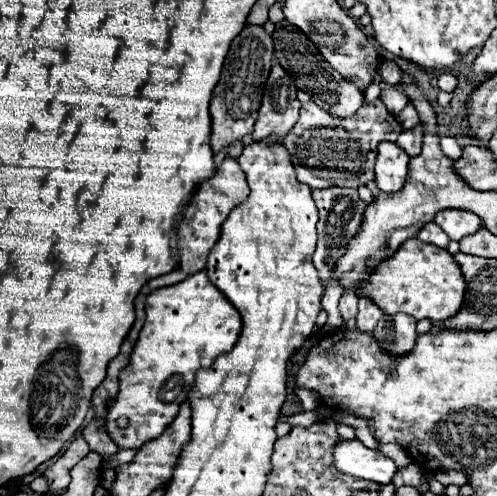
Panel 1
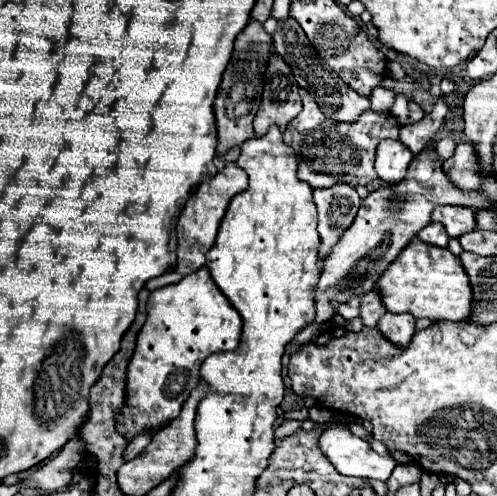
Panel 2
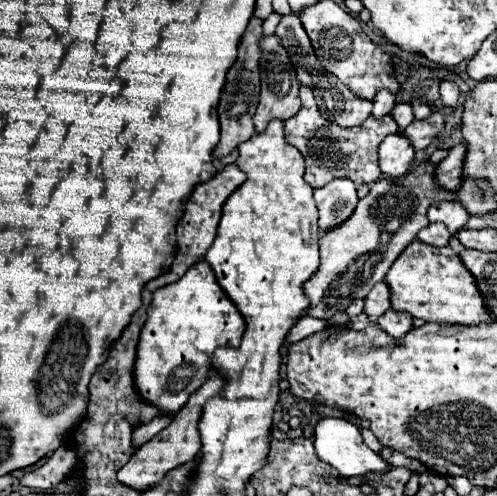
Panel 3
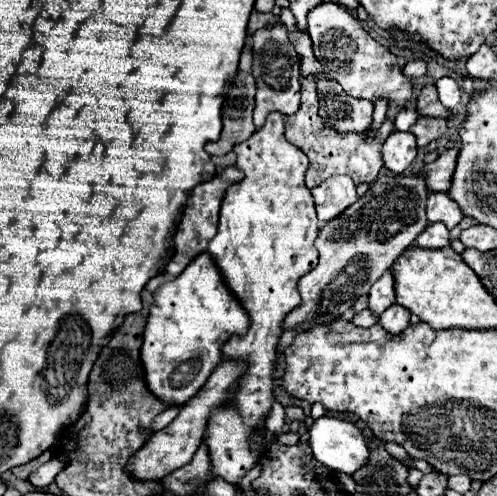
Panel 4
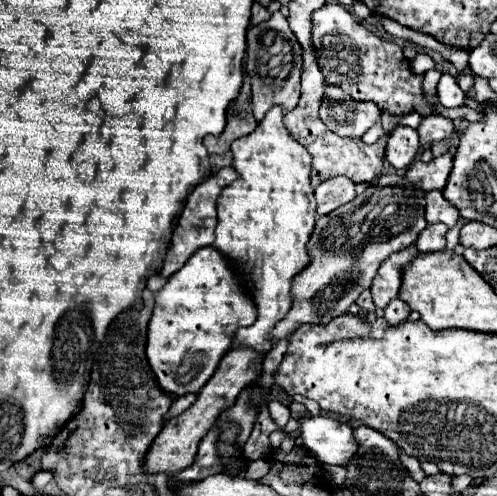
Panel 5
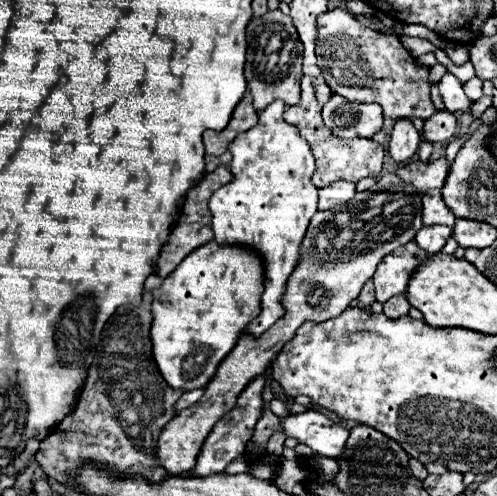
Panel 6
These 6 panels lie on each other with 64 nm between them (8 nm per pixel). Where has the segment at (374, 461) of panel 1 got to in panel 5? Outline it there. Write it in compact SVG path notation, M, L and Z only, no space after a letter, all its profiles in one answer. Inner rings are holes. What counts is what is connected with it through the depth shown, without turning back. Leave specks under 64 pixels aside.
M302 416L298 430L304 446L326 464L348 464L356 452L352 428L330 416Z

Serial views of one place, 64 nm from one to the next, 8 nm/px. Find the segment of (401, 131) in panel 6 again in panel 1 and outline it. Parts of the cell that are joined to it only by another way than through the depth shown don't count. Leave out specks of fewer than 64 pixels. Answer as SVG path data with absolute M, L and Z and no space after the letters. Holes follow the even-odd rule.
M394 142L378 144L378 158L374 172L376 172L376 184L382 192L396 192L402 188L408 176L408 160L410 156Z

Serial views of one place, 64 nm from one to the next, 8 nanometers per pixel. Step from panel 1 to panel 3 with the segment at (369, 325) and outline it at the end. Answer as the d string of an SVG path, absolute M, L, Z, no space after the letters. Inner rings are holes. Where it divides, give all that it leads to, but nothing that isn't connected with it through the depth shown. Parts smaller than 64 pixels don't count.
M384 280L374 284L370 294L364 298L364 302L366 302L364 312L368 314L370 322L376 322L378 316L382 316L390 308L390 288L388 288L388 284Z

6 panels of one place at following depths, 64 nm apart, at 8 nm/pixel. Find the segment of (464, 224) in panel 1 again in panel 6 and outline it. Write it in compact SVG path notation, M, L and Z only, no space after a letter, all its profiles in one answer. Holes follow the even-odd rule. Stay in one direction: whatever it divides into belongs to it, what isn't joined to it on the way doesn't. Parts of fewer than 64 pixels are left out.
M440 192L422 196L422 222L424 222L424 226L434 226L434 224L452 226L454 220L456 218L452 216L448 206L444 204Z

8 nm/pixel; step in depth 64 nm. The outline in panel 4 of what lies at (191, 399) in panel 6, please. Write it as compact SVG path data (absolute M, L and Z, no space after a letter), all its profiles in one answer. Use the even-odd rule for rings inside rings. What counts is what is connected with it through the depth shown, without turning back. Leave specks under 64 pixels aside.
M168 406L162 414L158 414L158 416L156 416L156 420L154 420L154 424L152 424L154 432L156 432L156 430L160 430L160 428L166 428L166 426L176 418L176 414L180 412L180 408L182 408L182 406Z

